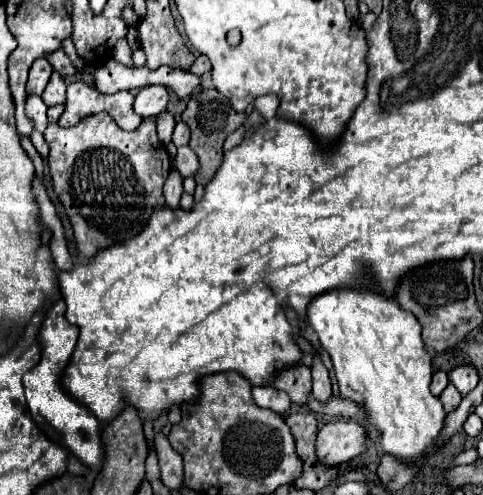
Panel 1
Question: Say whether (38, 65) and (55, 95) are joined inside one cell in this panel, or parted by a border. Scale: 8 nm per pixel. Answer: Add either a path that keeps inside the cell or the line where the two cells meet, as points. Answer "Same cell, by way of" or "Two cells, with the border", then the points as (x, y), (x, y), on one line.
Two cells, with the border (41, 95), (43, 93), (43, 90), (45, 90), (47, 84), (49, 83), (49, 78), (51, 77), (51, 74), (55, 70)

